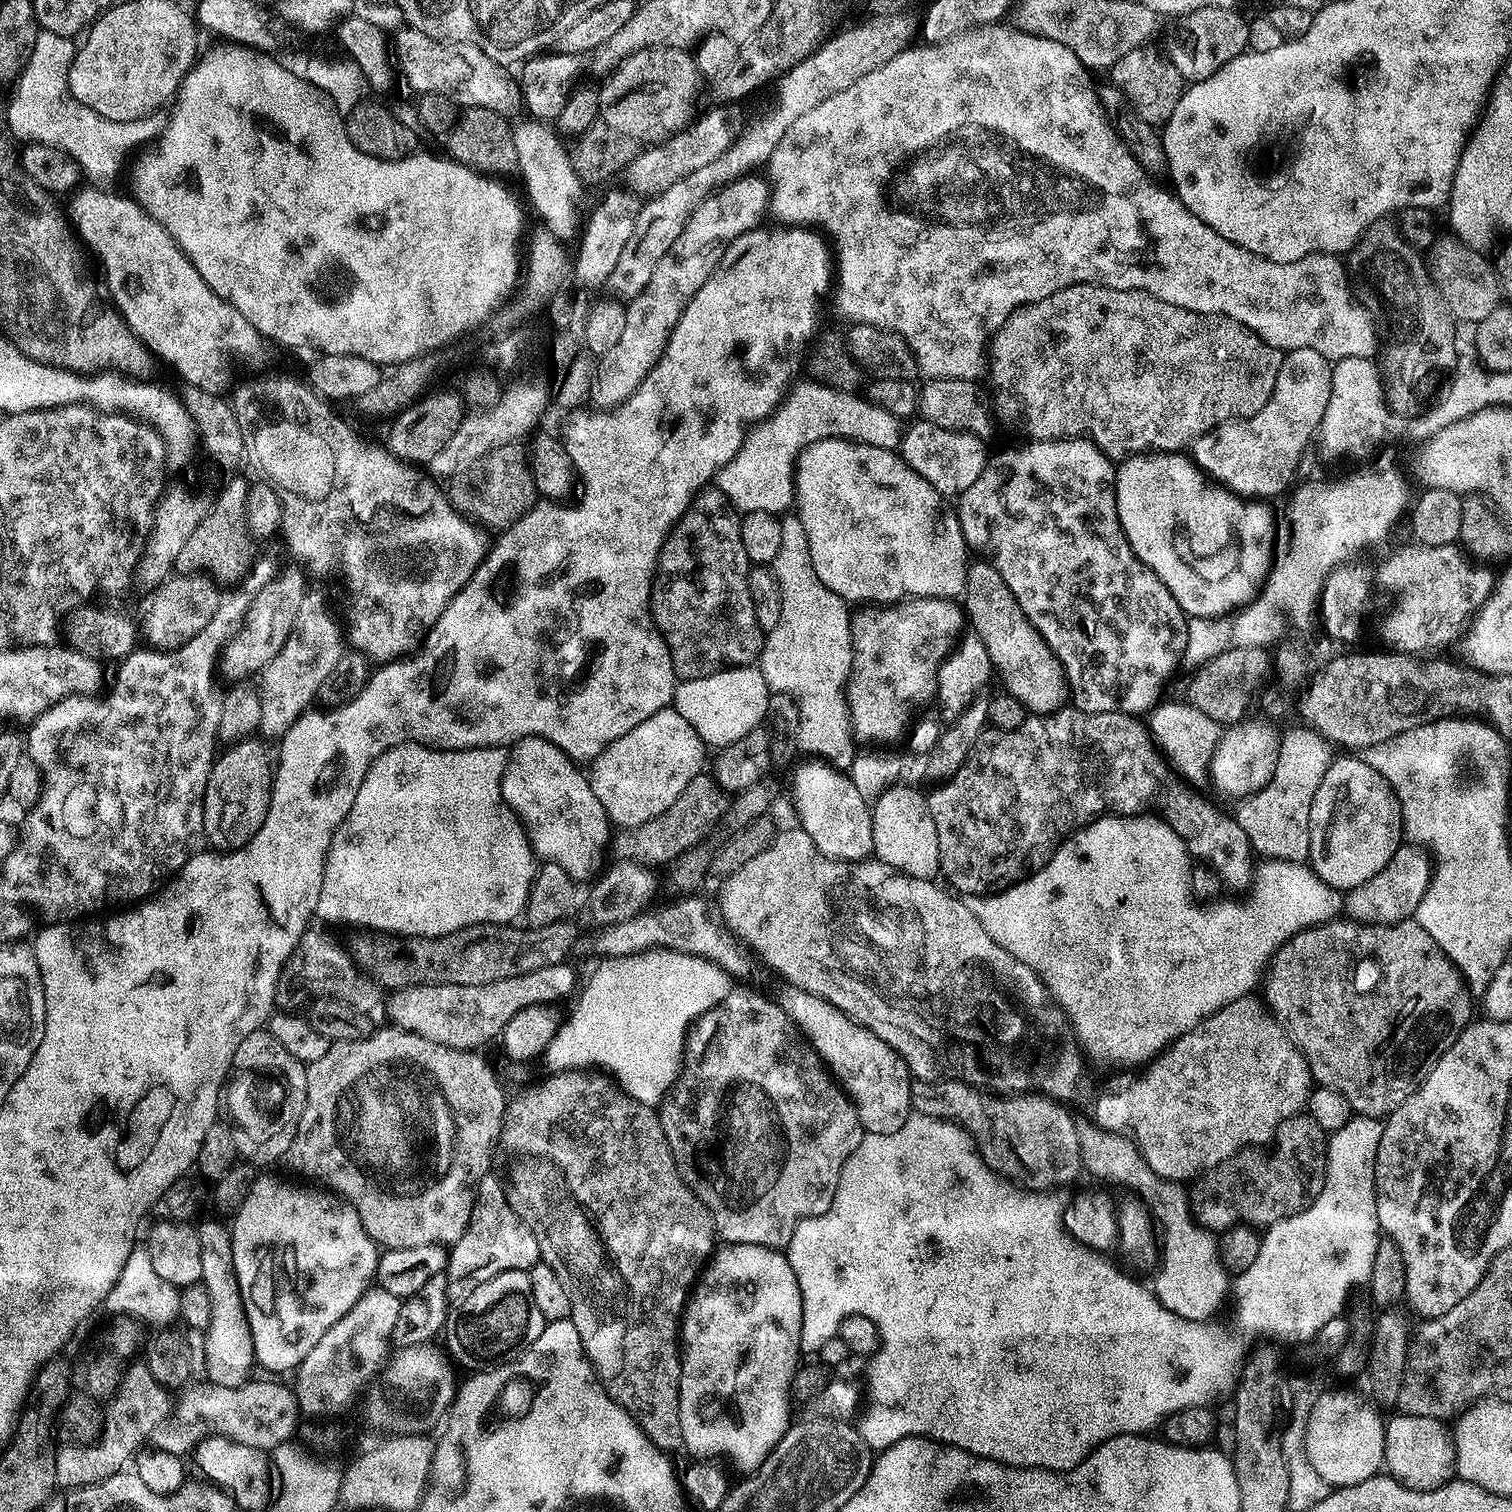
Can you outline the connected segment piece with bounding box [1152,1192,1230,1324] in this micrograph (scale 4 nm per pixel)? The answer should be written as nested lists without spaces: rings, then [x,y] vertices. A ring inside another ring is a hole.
[[[1190,1192],[1184,1196],[1184,1216],[1176,1216],[1176,1228],[1168,1228],[1168,1232],[1160,1236],[1158,1258],[1162,1268],[1152,1281],[1152,1289],[1164,1308],[1189,1322],[1211,1321],[1208,1319],[1230,1296],[1230,1274],[1220,1255],[1217,1235],[1195,1222]]]

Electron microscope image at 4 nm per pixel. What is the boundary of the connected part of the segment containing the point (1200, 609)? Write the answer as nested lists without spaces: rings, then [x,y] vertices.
[[[1157,452],[1155,454],[1141,454],[1139,456],[1129,456],[1116,469],[1116,505],[1118,506],[1118,518],[1122,530],[1128,539],[1128,545],[1134,550],[1134,554],[1170,590],[1174,602],[1183,610],[1185,616],[1201,616],[1210,618],[1211,616],[1227,617],[1232,614],[1235,608],[1240,608],[1243,604],[1251,605],[1255,601],[1263,583],[1268,579],[1268,574],[1272,570],[1274,559],[1274,545],[1276,540],[1276,524],[1272,521],[1272,512],[1264,506],[1246,506],[1235,493],[1229,492],[1227,488],[1206,479],[1205,473],[1201,472],[1191,459],[1188,460],[1184,454],[1173,454],[1170,452]]]

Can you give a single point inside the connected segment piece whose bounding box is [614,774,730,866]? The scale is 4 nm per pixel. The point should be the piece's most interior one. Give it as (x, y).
(699, 807)

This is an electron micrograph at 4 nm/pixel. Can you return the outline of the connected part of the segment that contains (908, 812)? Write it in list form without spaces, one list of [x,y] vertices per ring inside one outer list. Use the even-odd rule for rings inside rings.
[[[897,782],[875,797],[871,810],[875,859],[889,864],[895,872],[936,880],[941,875],[938,830],[930,814],[927,795],[916,788],[907,788],[904,782]]]

